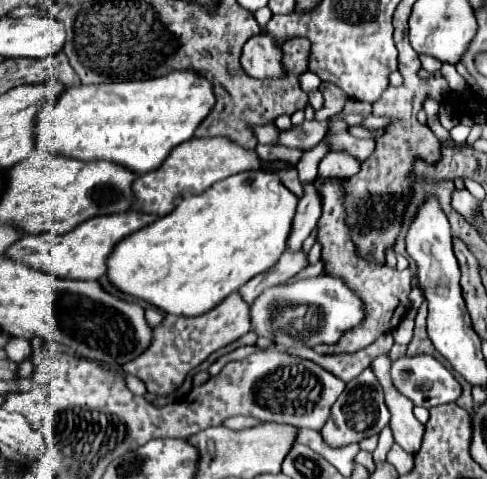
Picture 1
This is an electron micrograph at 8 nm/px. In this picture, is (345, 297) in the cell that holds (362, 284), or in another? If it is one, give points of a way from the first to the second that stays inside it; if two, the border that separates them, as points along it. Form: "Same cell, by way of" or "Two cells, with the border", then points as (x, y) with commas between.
Two cells, with the border (319, 345), (339, 343), (347, 331), (352, 331), (355, 327), (361, 325), (366, 311), (366, 303), (341, 277), (324, 272)

